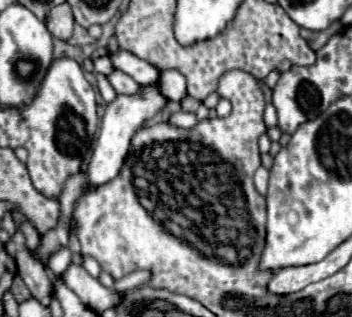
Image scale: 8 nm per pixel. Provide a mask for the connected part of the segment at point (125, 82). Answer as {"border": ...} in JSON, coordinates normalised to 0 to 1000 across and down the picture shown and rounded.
{"border":[[[318,218],[318,230],[307,237],[307,256],[313,256],[313,268],[324,274],[330,293],[358,293],[358,300],[386,293],[392,274],[398,274],[375,243],[364,243],[358,230],[347,230],[341,218]]]}

